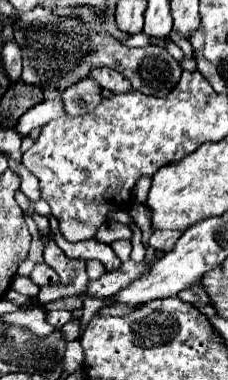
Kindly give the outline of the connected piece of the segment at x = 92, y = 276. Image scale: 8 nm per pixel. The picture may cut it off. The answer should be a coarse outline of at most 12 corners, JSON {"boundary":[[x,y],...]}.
{"boundary":[[99,260],[86,262],[90,280],[96,280],[107,271]]}

